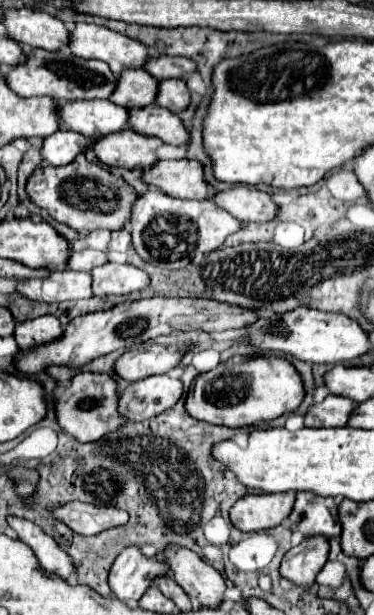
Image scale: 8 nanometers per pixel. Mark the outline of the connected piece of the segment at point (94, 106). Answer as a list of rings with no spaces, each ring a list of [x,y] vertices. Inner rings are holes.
[[[66,101],[58,103],[60,123],[84,137],[102,137],[128,127],[128,109],[112,101]]]

